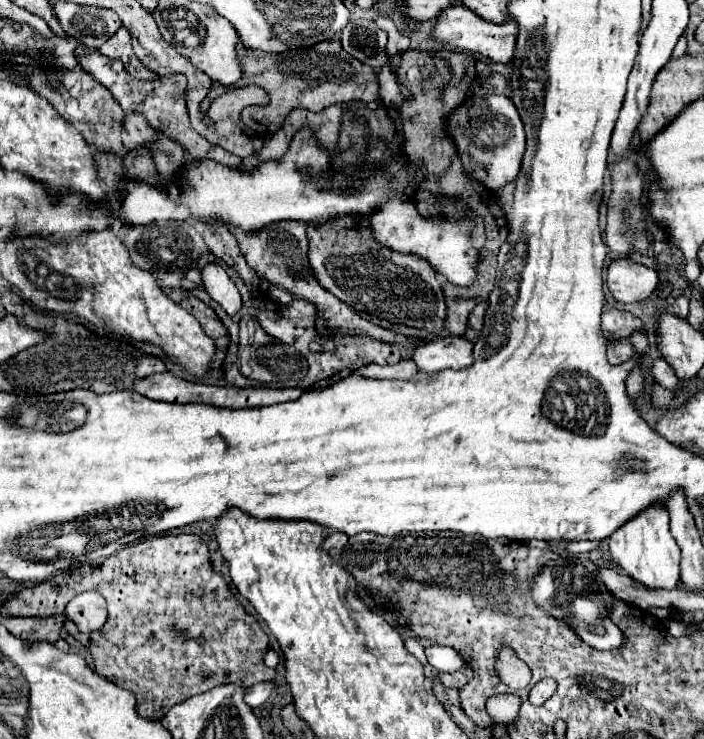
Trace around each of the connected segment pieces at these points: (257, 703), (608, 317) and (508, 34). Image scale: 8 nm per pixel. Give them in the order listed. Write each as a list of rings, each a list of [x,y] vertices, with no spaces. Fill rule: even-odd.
[[[273,681],[255,683],[251,689],[247,689],[247,693],[245,693],[245,703],[251,705],[251,707],[261,707],[261,705],[269,699],[269,695],[271,695],[273,689],[275,689]]]
[[[605,309],[601,315],[601,321],[603,321],[603,335],[607,339],[629,337],[631,331],[643,327],[641,319],[637,319],[635,315],[627,311],[619,311],[619,309]]]
[[[453,5],[451,9],[445,9],[443,13],[439,13],[439,17],[435,19],[435,27],[433,27],[431,35],[433,35],[433,39],[443,41],[447,45],[453,45],[457,49],[481,53],[481,55],[497,61],[497,63],[509,63],[513,59],[513,51],[515,51],[517,25],[515,25],[515,21],[505,21],[503,25],[489,23],[489,21],[483,21],[481,17],[477,17],[467,7]]]

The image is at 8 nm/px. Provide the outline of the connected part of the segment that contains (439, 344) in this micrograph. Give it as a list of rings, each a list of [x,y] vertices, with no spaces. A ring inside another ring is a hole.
[[[443,337],[425,345],[419,345],[413,353],[413,361],[421,373],[437,373],[443,369],[461,369],[473,363],[473,343],[463,337]]]

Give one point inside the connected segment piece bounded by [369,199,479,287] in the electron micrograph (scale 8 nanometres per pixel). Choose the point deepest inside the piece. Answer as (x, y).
(445, 244)

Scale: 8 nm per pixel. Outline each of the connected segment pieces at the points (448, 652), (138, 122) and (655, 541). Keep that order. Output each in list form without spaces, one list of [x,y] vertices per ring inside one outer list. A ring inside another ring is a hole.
[[[429,645],[429,647],[425,647],[425,653],[427,653],[427,661],[439,673],[455,673],[455,671],[459,671],[465,665],[463,657],[455,649],[451,649],[451,647]]]
[[[127,113],[121,121],[121,137],[123,137],[123,145],[127,149],[135,149],[137,145],[145,145],[147,141],[151,141],[155,137],[155,131],[147,125],[147,121],[143,121],[141,113]]]
[[[653,505],[639,513],[609,537],[613,561],[637,583],[649,589],[675,589],[679,585],[681,553],[677,541],[669,533],[669,513],[665,507]]]

